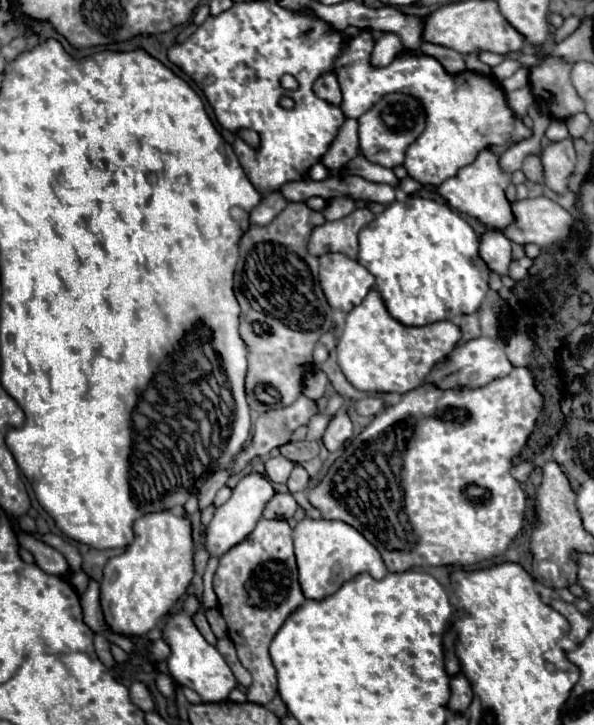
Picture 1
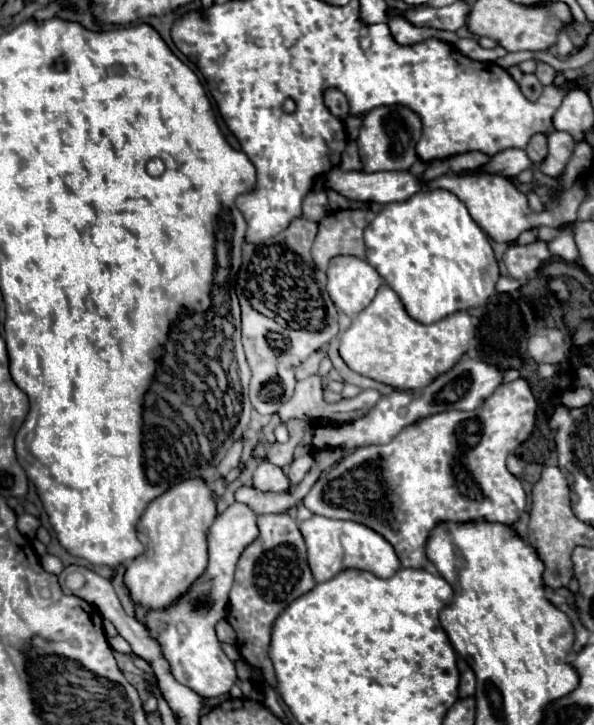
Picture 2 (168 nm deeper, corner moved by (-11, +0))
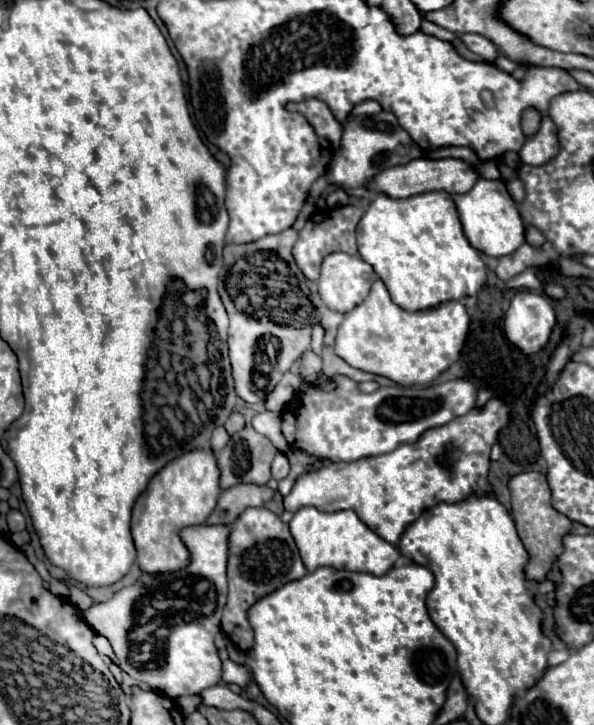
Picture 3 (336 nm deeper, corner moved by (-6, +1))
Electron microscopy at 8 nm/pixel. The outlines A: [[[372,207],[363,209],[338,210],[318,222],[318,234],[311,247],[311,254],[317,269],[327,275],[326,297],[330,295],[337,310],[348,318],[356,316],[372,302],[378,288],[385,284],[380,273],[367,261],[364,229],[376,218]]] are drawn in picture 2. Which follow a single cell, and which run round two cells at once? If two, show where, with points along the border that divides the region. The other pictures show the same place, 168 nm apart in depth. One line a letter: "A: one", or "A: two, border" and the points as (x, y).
A: two, border (365, 259), (348, 254), (337, 254), (328, 263), (325, 272)

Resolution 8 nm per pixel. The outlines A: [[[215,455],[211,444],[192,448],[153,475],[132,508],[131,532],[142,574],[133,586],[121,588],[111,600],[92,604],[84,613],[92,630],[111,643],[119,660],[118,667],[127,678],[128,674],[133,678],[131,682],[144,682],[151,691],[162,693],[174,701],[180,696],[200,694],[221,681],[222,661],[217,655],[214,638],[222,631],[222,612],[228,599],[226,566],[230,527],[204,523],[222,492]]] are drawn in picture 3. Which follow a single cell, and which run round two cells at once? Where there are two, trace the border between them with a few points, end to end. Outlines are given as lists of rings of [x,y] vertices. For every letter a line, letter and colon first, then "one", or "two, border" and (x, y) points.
A: two, border (203, 523), (186, 526), (178, 533), (188, 552), (188, 562), (180, 570), (142, 572)

